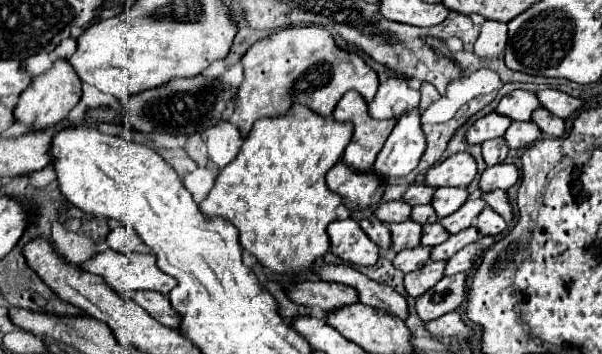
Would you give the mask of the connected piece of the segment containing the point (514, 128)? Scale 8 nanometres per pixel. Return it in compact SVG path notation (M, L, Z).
M513 121L509 125L509 129L505 131L503 139L511 149L519 149L519 147L527 147L531 143L535 143L541 137L541 131L537 129L537 125L533 121L521 123L521 121Z

